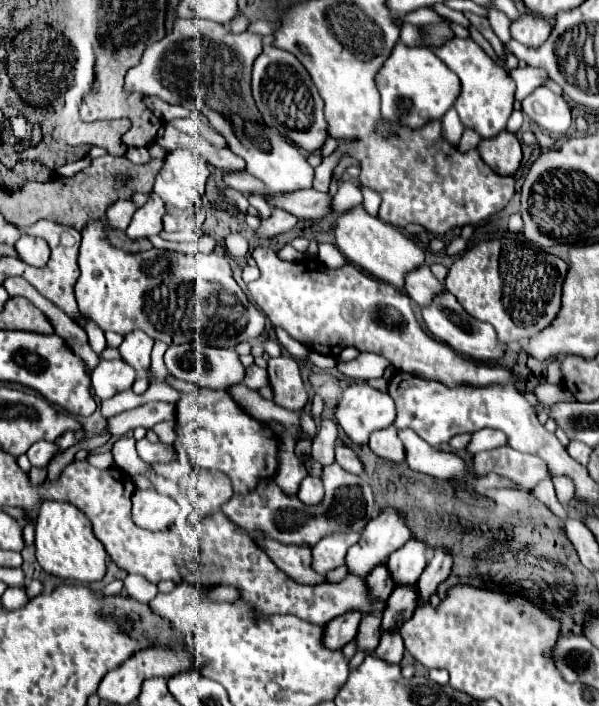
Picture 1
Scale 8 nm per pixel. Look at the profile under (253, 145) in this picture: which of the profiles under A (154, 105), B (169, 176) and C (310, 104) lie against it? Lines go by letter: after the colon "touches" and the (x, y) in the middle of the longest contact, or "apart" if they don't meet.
A: touches (168, 102)
B: apart
C: touches (261, 113)

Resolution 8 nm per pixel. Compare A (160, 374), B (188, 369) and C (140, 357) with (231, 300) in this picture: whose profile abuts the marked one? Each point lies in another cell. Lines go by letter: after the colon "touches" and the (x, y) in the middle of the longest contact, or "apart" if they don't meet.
A: touches (163, 342)
B: touches (187, 342)
C: touches (143, 332)

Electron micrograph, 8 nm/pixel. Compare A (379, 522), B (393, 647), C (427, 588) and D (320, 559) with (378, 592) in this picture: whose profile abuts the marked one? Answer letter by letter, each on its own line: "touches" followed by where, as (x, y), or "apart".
A: touches (373, 569)
B: apart
C: apart
D: apart

